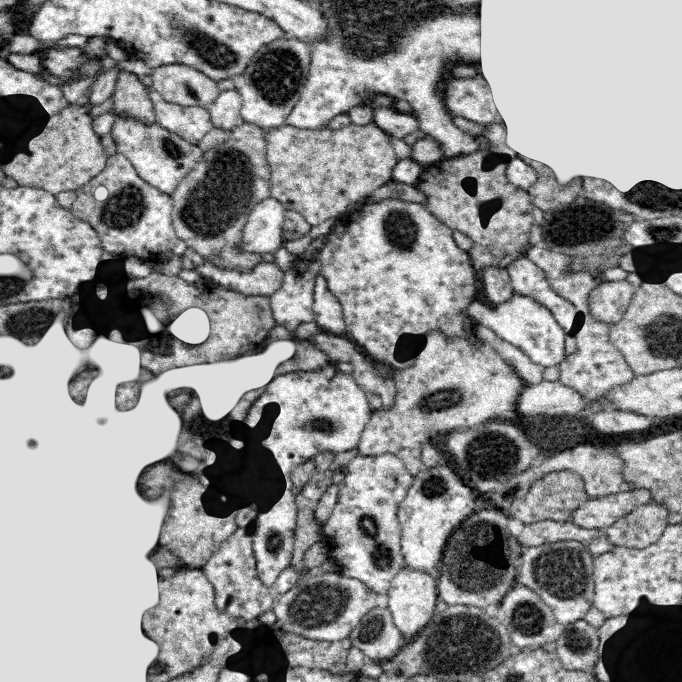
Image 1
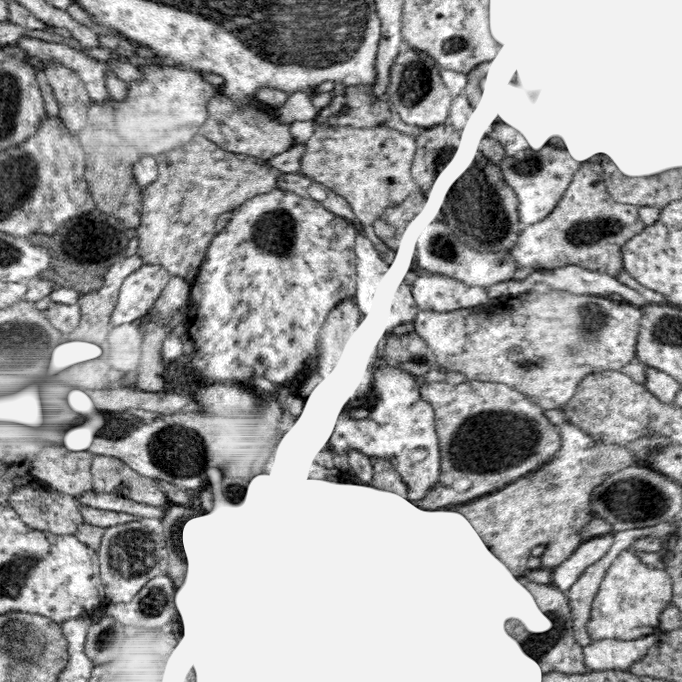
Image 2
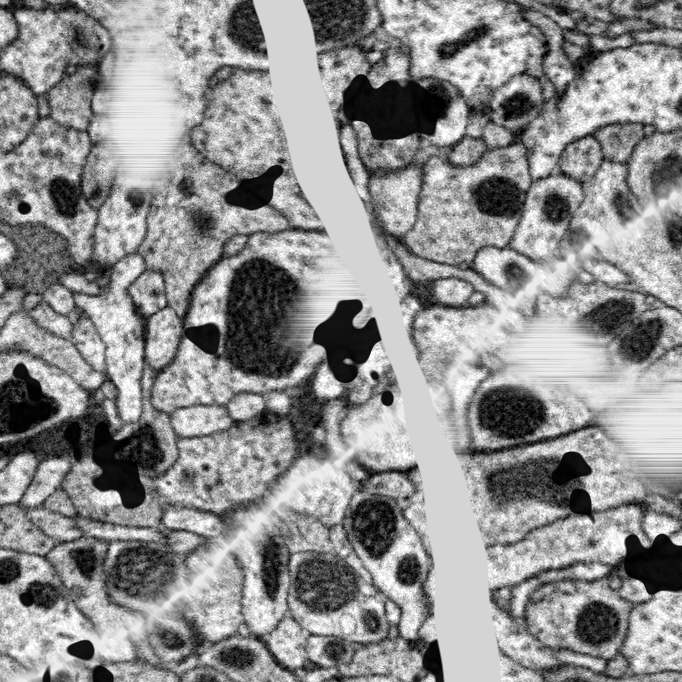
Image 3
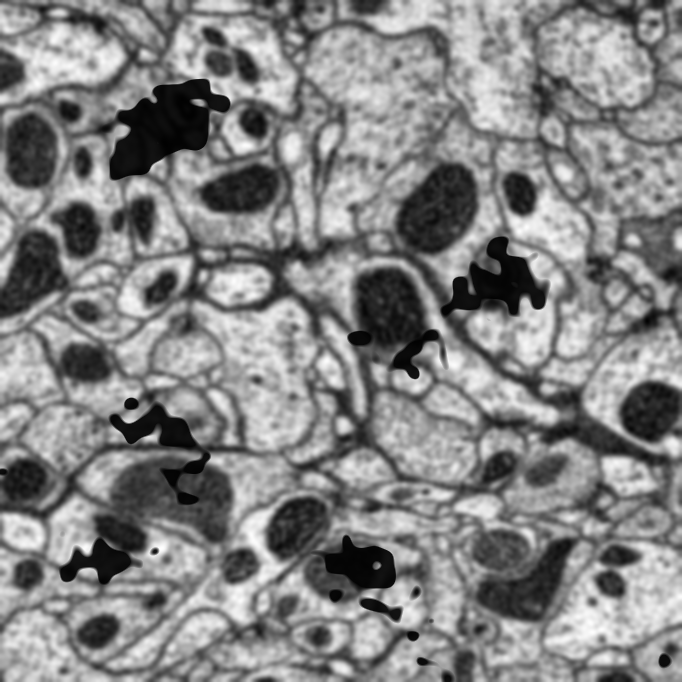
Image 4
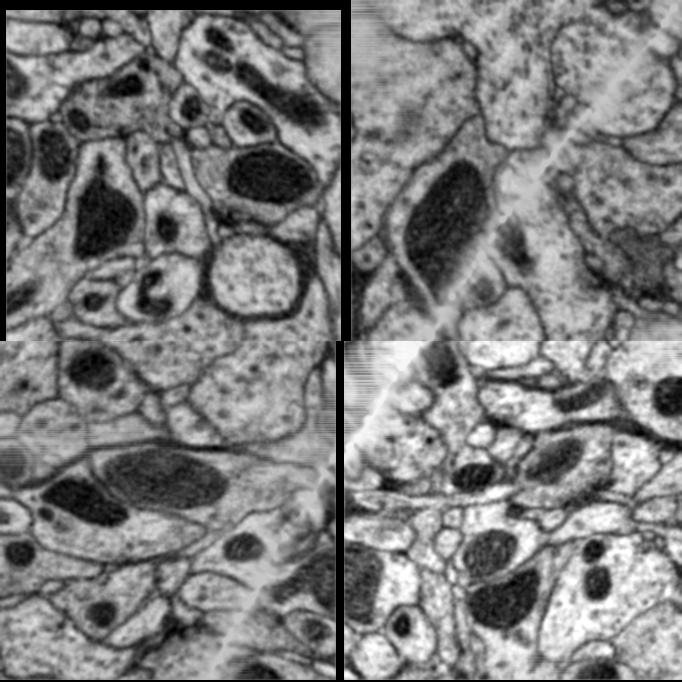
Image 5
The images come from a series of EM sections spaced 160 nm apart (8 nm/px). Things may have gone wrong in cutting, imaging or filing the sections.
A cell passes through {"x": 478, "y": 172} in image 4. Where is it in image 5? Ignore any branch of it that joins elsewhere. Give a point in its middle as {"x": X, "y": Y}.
{"x": 447, "y": 209}

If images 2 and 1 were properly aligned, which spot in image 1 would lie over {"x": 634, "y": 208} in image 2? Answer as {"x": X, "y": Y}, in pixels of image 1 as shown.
{"x": 68, "y": 197}

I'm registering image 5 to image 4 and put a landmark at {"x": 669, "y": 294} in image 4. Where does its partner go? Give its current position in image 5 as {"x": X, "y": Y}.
{"x": 664, "y": 308}

